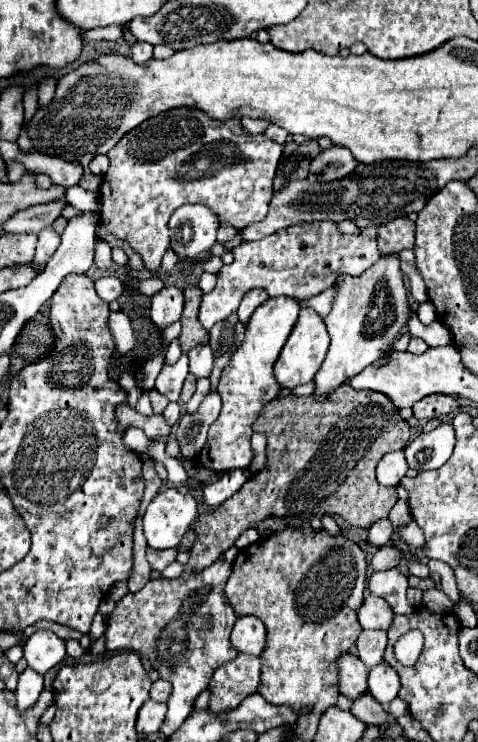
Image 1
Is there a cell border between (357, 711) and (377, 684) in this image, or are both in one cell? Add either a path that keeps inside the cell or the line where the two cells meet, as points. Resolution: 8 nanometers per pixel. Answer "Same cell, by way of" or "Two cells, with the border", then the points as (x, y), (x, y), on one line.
Two cells, with the border (368, 692), (370, 692), (370, 695), (372, 695), (372, 697), (374, 697), (374, 699), (376, 699), (378, 703), (381, 703), (383, 706), (387, 707)

